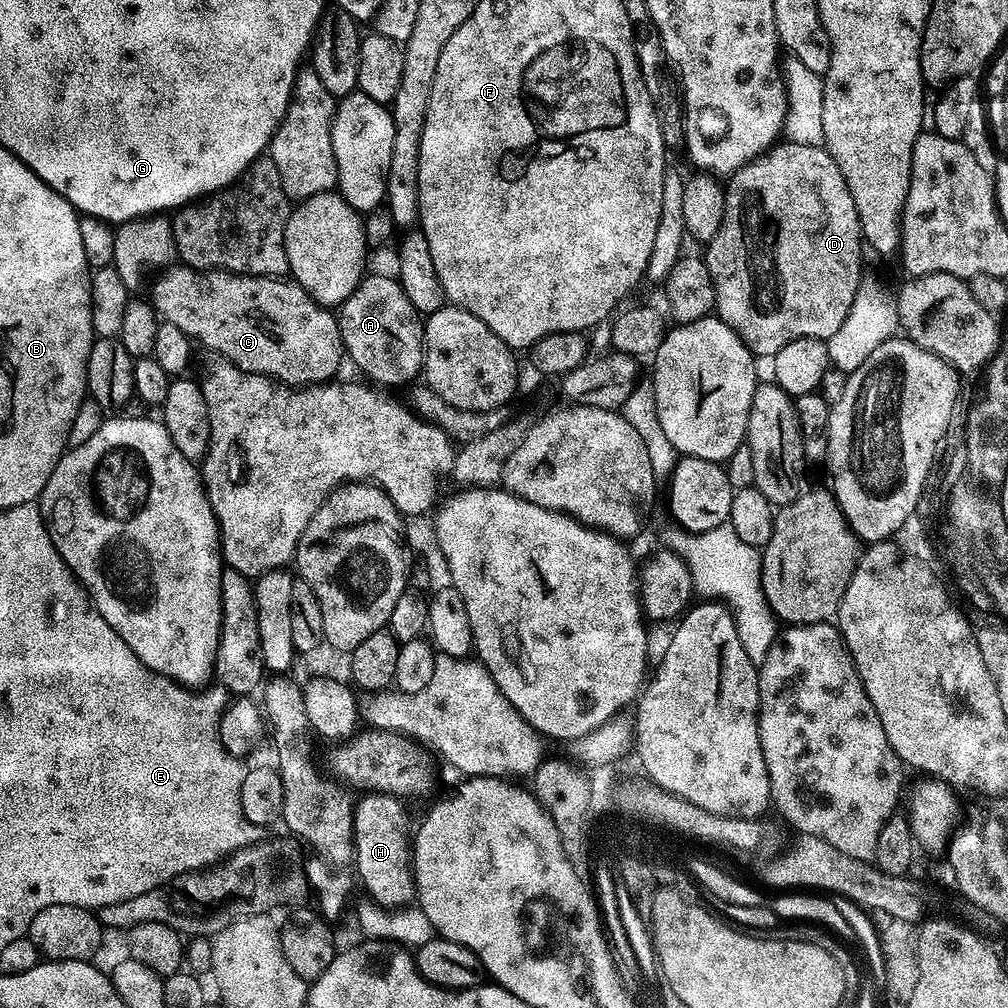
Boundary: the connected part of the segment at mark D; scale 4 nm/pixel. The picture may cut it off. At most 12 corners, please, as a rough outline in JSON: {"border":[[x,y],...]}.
{"border":[[827,148],[732,173],[715,315],[757,358],[826,342],[862,283]]}

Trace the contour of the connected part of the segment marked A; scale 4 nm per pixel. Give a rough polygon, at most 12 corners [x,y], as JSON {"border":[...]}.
{"border":[[365,275],[340,337],[377,385],[424,367],[421,313],[399,279]]}

